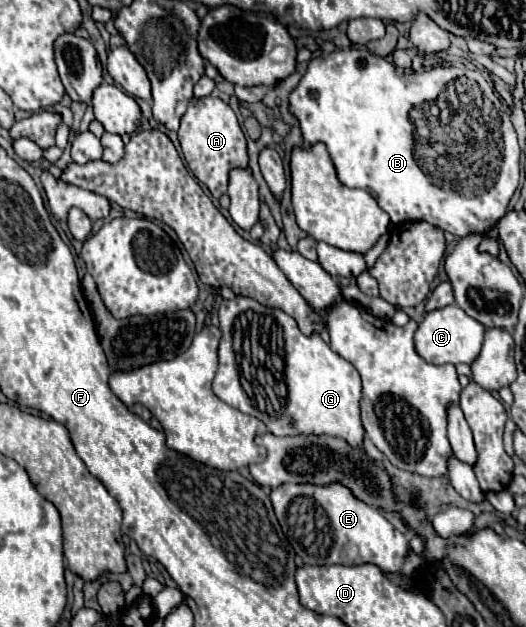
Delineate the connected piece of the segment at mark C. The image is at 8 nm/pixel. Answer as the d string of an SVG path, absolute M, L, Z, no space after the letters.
M447 305L443 309L425 313L423 321L415 331L415 351L433 365L445 365L445 363L471 365L481 351L483 333L485 333L485 327L473 317L469 317L459 305Z

